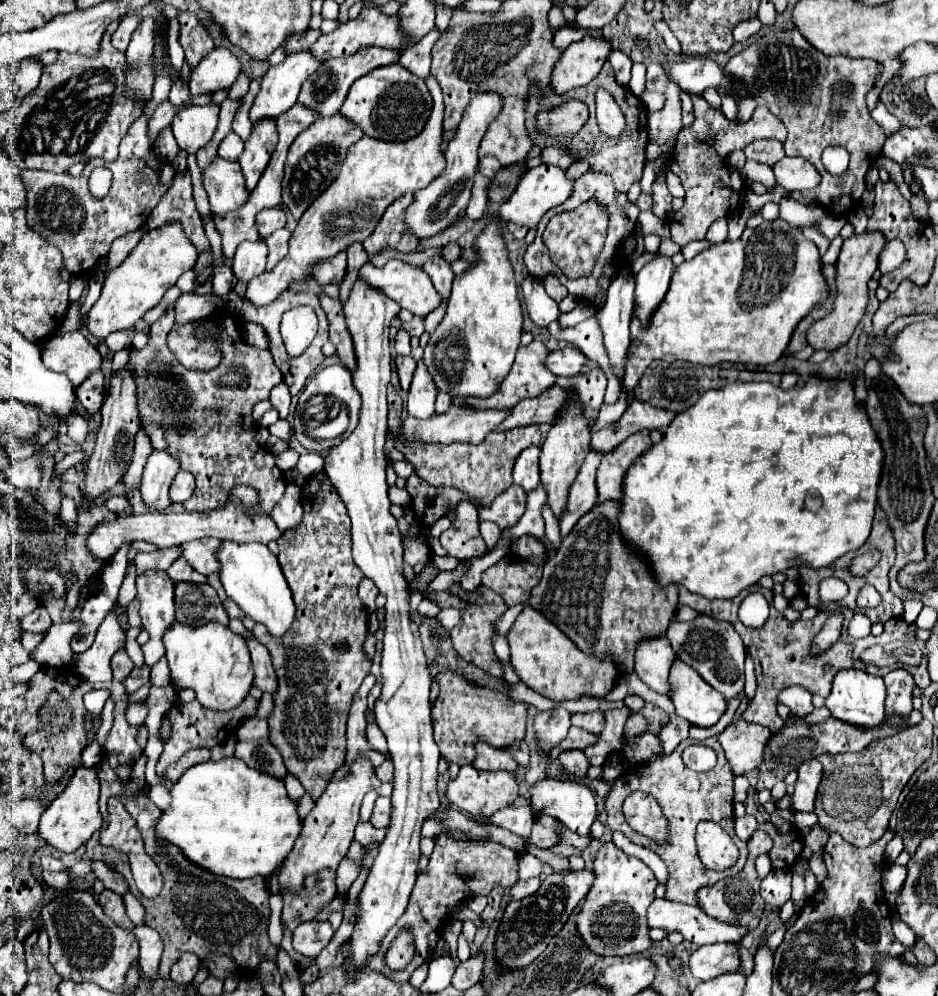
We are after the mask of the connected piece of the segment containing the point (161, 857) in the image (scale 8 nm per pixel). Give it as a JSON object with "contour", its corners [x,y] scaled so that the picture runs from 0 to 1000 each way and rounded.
{"contour":[[[158,834],[154,840],[154,852],[168,868],[175,881],[175,893],[164,903],[156,903],[149,897],[143,899],[156,911],[156,929],[164,931],[175,945],[175,957],[171,965],[173,981],[179,981],[181,971],[196,955],[207,955],[213,963],[217,963],[222,957],[243,957],[262,977],[269,977],[279,963],[294,961],[294,951],[290,951],[286,945],[286,929],[279,927],[284,923],[281,915],[286,913],[286,891],[279,881],[220,883],[220,872],[205,866],[186,846],[166,842],[164,834]]]}

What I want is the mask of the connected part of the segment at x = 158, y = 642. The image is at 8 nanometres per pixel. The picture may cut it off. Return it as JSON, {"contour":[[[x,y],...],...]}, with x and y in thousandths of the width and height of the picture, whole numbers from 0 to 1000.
{"contour":[[[156,573],[145,579],[149,601],[151,630],[160,636],[160,644],[151,648],[156,668],[162,670],[175,658],[173,636],[186,626],[186,585],[177,573]]]}

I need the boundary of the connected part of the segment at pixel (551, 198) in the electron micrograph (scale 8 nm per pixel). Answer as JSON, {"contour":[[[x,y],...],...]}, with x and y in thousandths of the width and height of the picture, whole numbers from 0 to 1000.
{"contour":[[[574,166],[554,176],[546,198],[533,206],[531,216],[535,222],[546,222],[550,226],[561,226],[569,230],[584,210],[601,204],[608,198],[608,192],[610,192],[610,182],[603,178],[601,170],[591,166]]]}

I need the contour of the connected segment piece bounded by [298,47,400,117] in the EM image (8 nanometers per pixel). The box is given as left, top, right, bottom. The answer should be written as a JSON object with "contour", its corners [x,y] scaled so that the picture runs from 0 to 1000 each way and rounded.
{"contour":[[[386,47],[384,51],[380,51],[377,55],[373,57],[362,57],[362,59],[350,59],[348,65],[343,69],[339,69],[339,73],[335,73],[335,77],[328,77],[322,85],[322,91],[320,91],[320,97],[318,97],[318,103],[330,107],[330,109],[339,109],[341,115],[350,117],[350,115],[356,115],[362,111],[369,95],[371,95],[371,89],[373,85],[394,73],[397,69],[401,67],[407,67],[407,65],[416,65],[416,63],[422,63],[426,59],[426,53],[422,49],[407,49],[407,47]]]}

